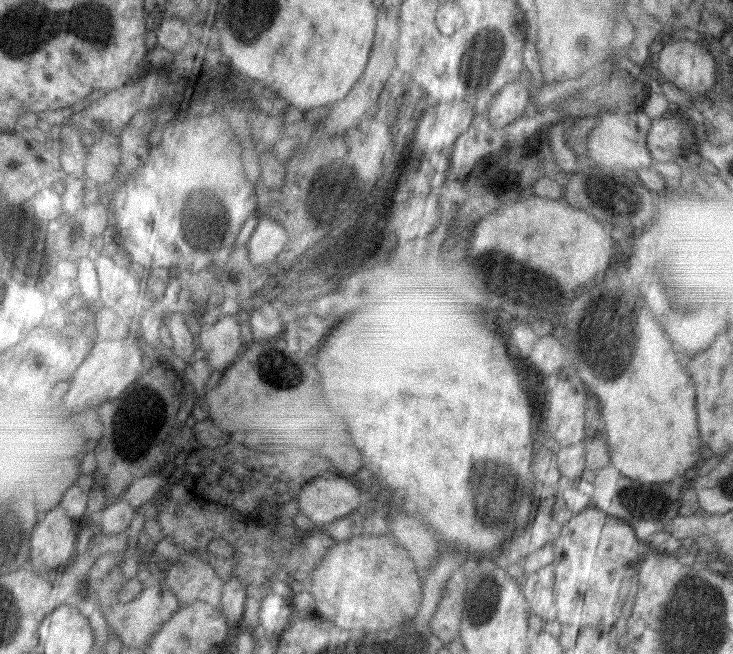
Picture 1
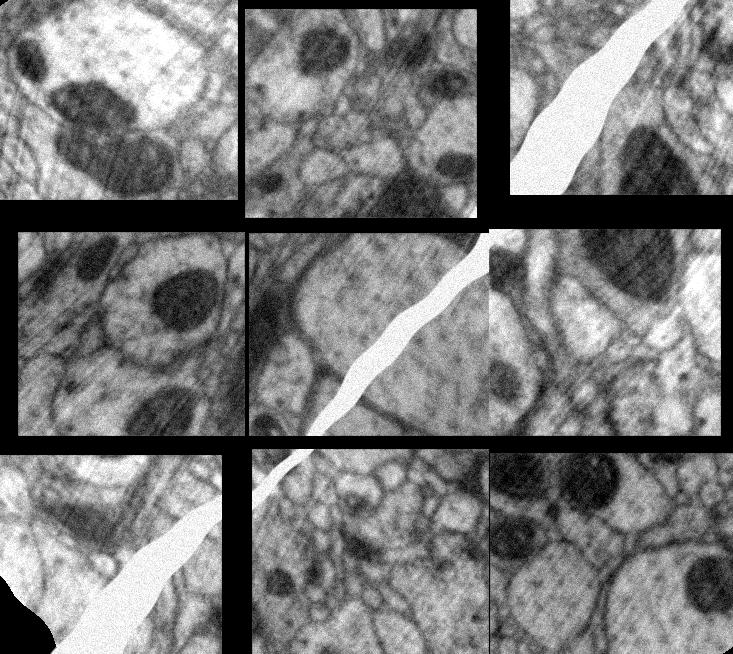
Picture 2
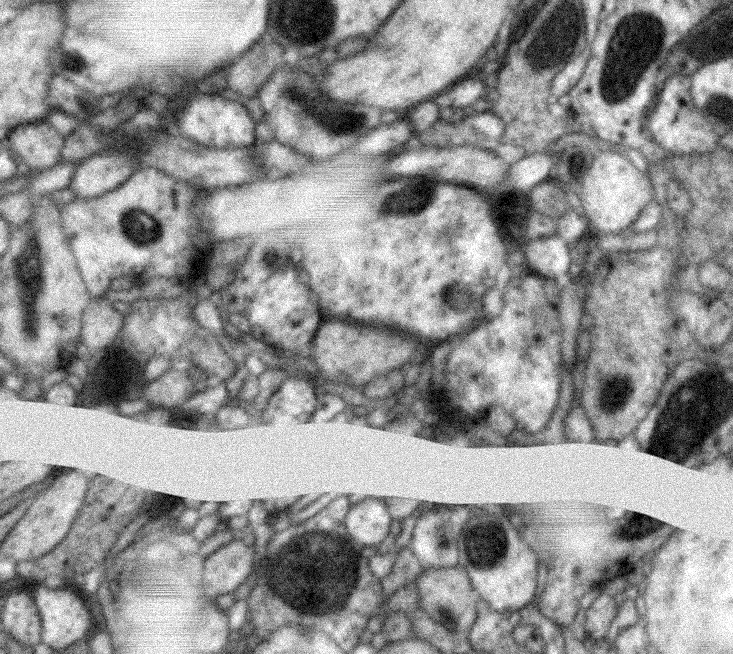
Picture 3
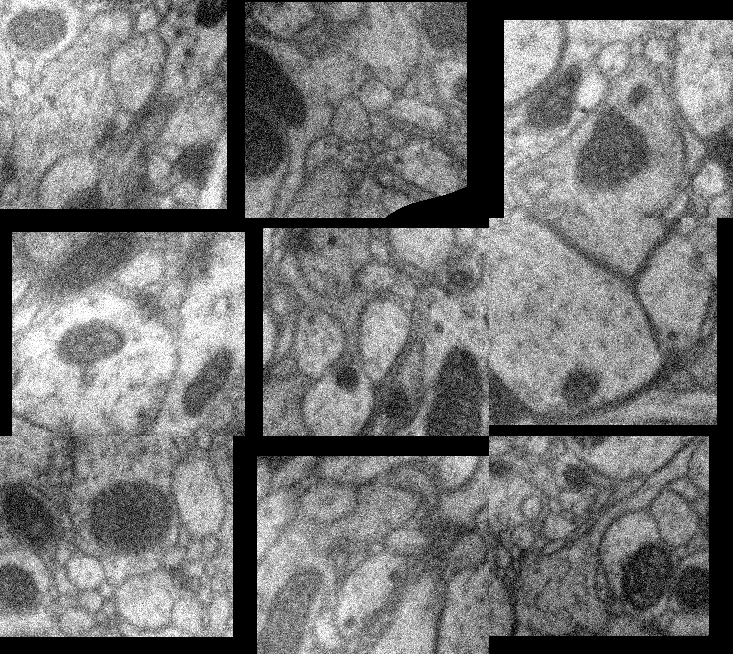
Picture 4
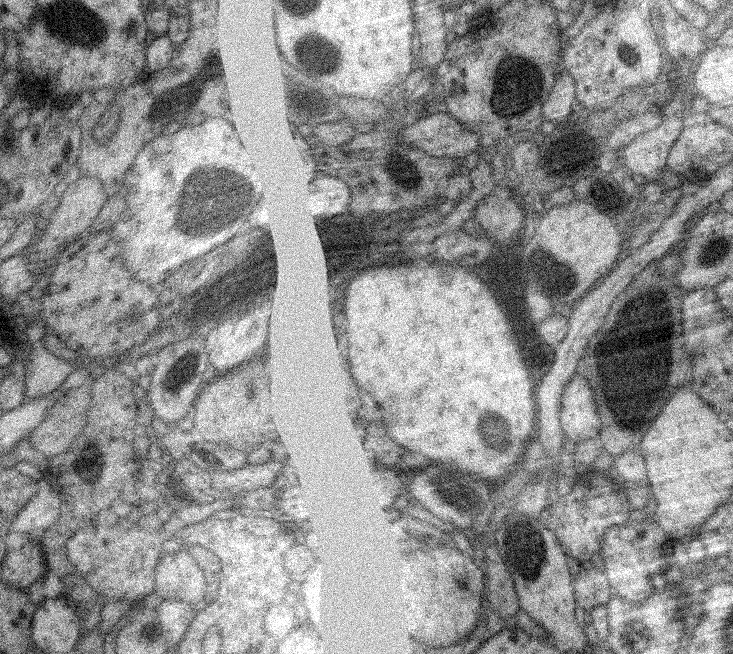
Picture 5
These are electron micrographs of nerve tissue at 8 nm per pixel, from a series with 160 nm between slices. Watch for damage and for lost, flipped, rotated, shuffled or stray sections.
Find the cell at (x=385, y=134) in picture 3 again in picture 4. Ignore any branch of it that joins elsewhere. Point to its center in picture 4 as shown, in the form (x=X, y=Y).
(x=453, y=470)

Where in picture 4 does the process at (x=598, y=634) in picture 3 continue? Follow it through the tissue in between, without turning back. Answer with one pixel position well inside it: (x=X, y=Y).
(x=555, y=526)

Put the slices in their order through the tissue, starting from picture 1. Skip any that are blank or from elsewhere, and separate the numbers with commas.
1, 5, 2, 4, 3

